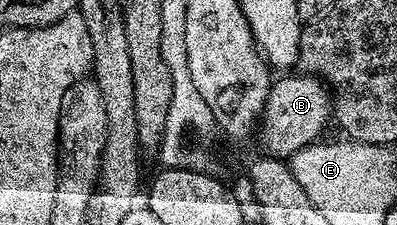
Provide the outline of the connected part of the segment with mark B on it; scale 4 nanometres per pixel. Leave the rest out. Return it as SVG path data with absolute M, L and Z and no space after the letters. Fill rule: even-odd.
M282 75L282 77L273 82L270 86L270 94L266 100L266 106L260 118L260 134L262 133L262 145L267 154L273 155L279 159L289 159L296 151L304 147L315 144L318 137L326 129L326 124L332 121L332 94L325 84L319 78L309 75Z

